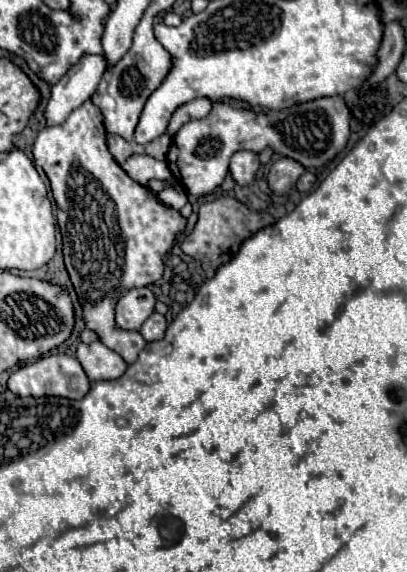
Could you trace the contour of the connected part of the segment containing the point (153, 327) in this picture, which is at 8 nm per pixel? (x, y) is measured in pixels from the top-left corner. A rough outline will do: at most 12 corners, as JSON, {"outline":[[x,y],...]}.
{"outline":[[153,312],[139,332],[147,342],[163,338],[165,316]]}

